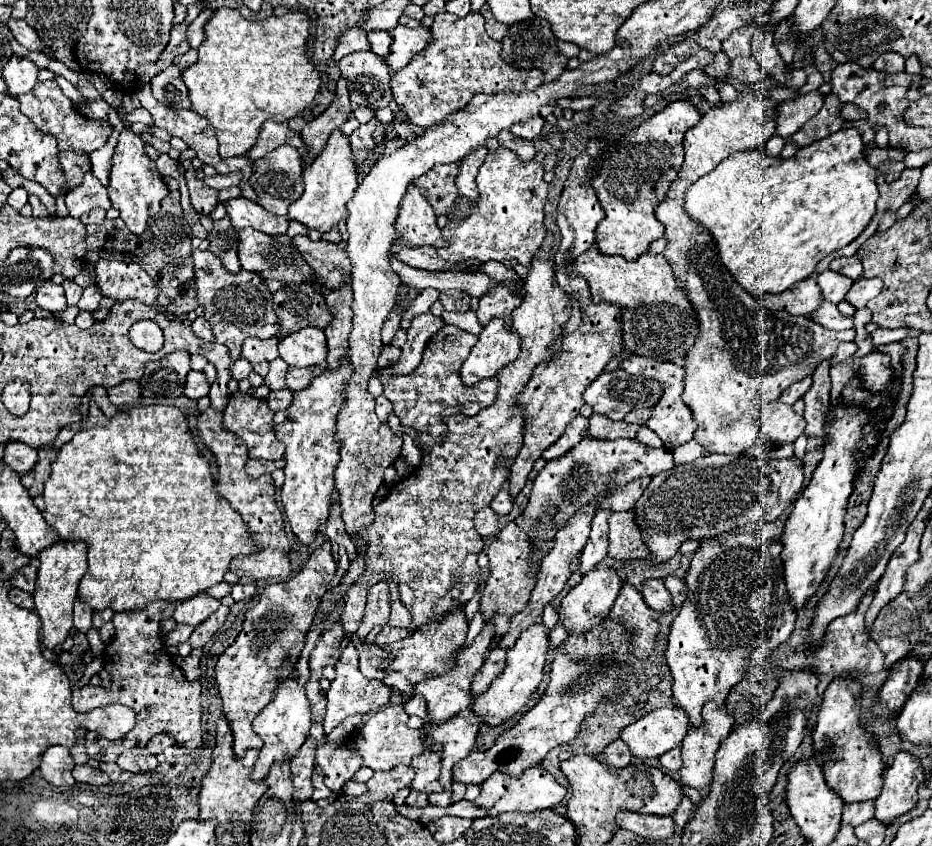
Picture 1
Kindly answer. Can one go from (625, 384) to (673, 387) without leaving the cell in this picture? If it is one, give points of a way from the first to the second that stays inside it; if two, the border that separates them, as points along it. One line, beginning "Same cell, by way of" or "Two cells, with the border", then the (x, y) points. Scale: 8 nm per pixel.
Two cells, with the border (619, 368), (630, 374), (658, 379), (662, 383), (663, 394), (661, 400), (652, 408)

